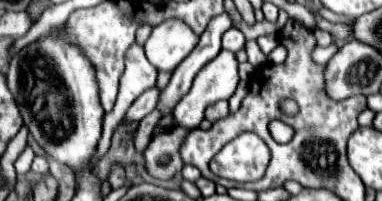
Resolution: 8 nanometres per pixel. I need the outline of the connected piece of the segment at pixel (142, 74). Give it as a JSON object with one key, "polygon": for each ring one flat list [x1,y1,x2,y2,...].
{"polygon":[[134,42,128,50,126,50,126,72,120,80,120,94,118,100,114,104,114,108,104,116,104,130,102,130,102,138,98,140,96,152,90,158,91,169,93,170,96,164,100,162,100,158,108,152,110,148,110,138,114,128,124,120,126,110,130,108,130,104,148,88,152,88,156,84,156,74,158,70,146,60,144,56,144,48]]}

